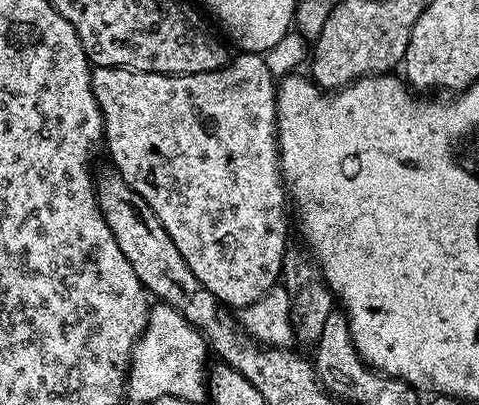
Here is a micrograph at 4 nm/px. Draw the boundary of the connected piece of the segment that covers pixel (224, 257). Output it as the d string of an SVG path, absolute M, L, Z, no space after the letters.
M237 53L237 56L230 58L226 66L220 71L212 71L211 73L195 73L194 75L160 75L159 73L151 73L150 71L132 71L126 67L93 67L91 77L91 85L95 93L95 101L101 110L101 122L103 124L103 143L109 146L109 155L113 158L112 166L123 177L123 181L127 181L127 185L131 185L131 189L135 193L139 193L139 197L143 197L143 201L153 210L155 217L159 219L163 227L167 231L171 240L175 241L176 248L183 255L184 261L195 273L195 277L199 279L206 289L214 294L218 302L229 309L240 309L251 305L255 301L259 301L266 295L272 287L278 286L281 277L281 266L283 265L283 257L285 256L285 248L290 242L289 239L289 215L285 212L287 208L287 192L285 190L285 181L281 177L281 161L279 158L279 148L277 145L277 83L273 75L269 72L269 67L265 64L266 56L261 53Z

